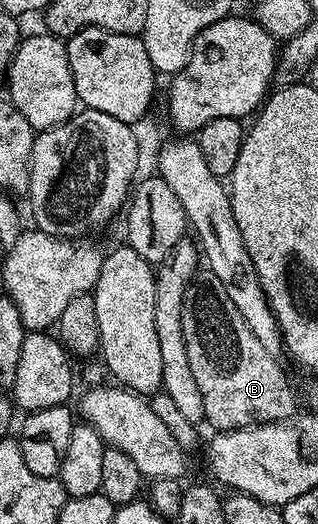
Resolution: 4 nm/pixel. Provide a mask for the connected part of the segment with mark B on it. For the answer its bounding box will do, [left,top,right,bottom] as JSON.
[182,276,298,431]

